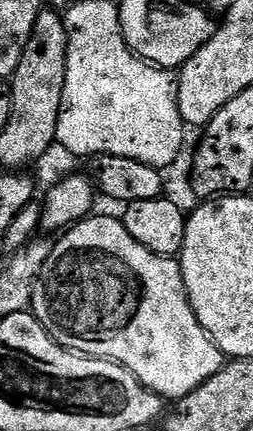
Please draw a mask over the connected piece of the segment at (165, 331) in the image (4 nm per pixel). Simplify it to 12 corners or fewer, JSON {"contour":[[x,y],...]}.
{"contour":[[119,216],[53,244],[30,312],[165,399],[226,364],[179,260]]}

